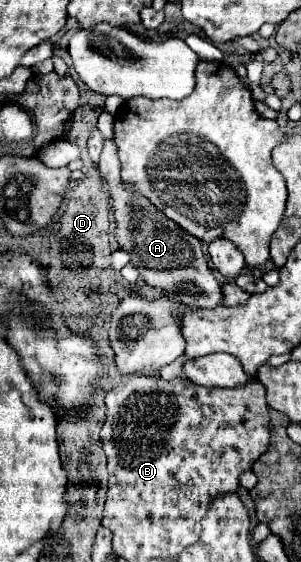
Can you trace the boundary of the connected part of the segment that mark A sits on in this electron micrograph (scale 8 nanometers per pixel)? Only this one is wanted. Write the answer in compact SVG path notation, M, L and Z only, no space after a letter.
M106 140L104 150L100 154L98 170L102 178L108 182L108 190L112 194L112 208L116 216L116 240L122 250L130 254L130 262L140 272L140 280L146 284L162 286L170 294L178 296L186 306L196 308L216 308L222 304L222 286L214 276L208 260L202 252L202 244L198 238L184 232L176 222L166 218L158 208L154 208L146 198L138 196L132 188L124 186L120 180L120 162L116 154L114 140Z

